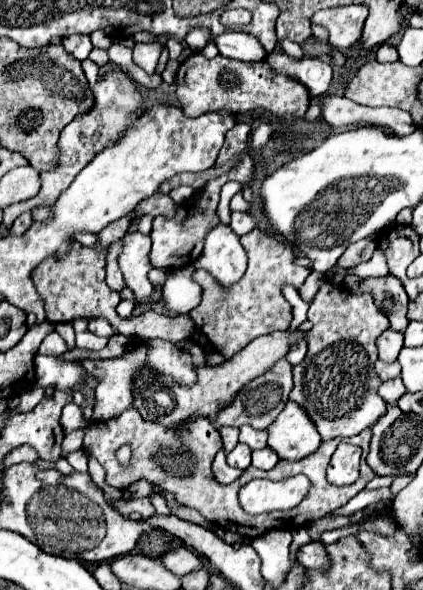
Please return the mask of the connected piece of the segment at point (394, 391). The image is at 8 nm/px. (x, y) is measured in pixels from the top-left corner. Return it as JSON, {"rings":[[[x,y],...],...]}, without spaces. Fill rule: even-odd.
{"rings":[[[400,377],[390,379],[390,381],[384,381],[384,383],[380,385],[380,389],[378,389],[378,395],[380,395],[386,403],[390,403],[390,405],[394,405],[404,393],[406,393],[406,387],[404,387],[404,383],[402,383]]]}

